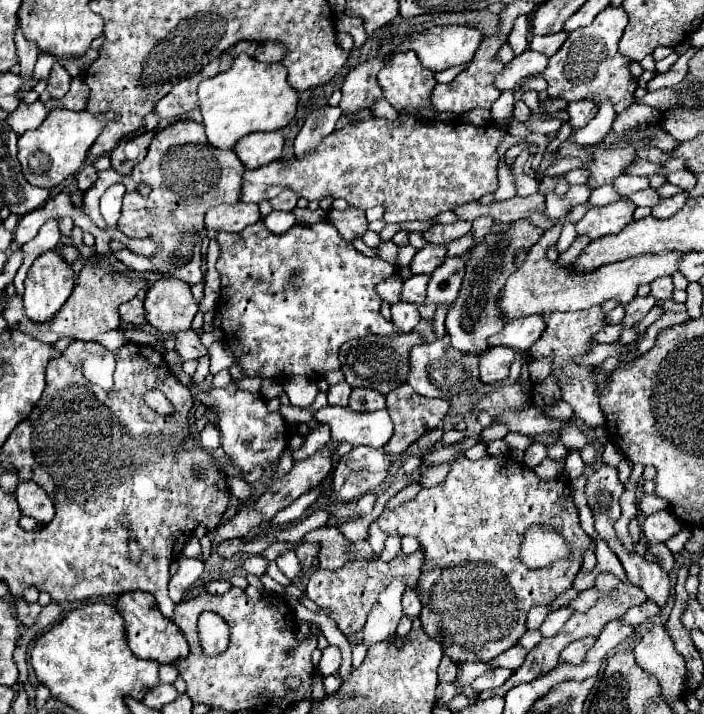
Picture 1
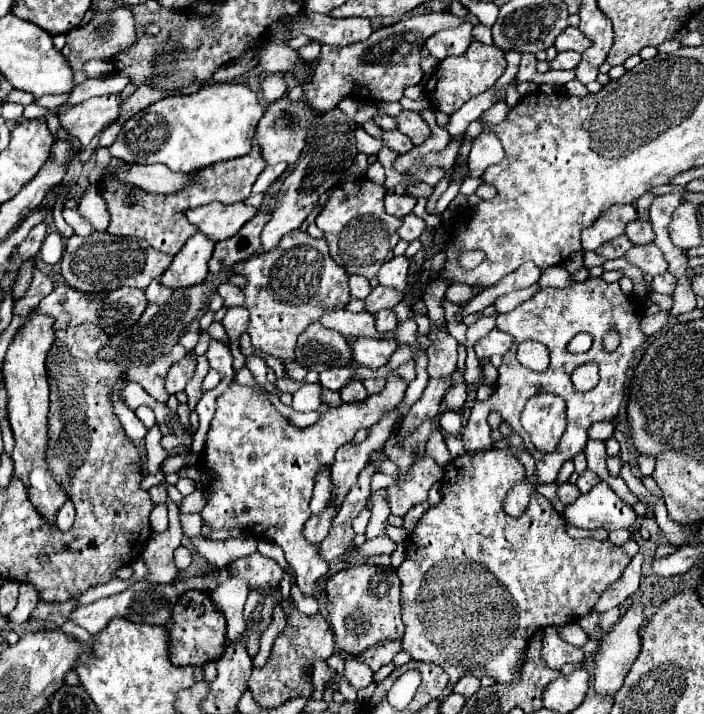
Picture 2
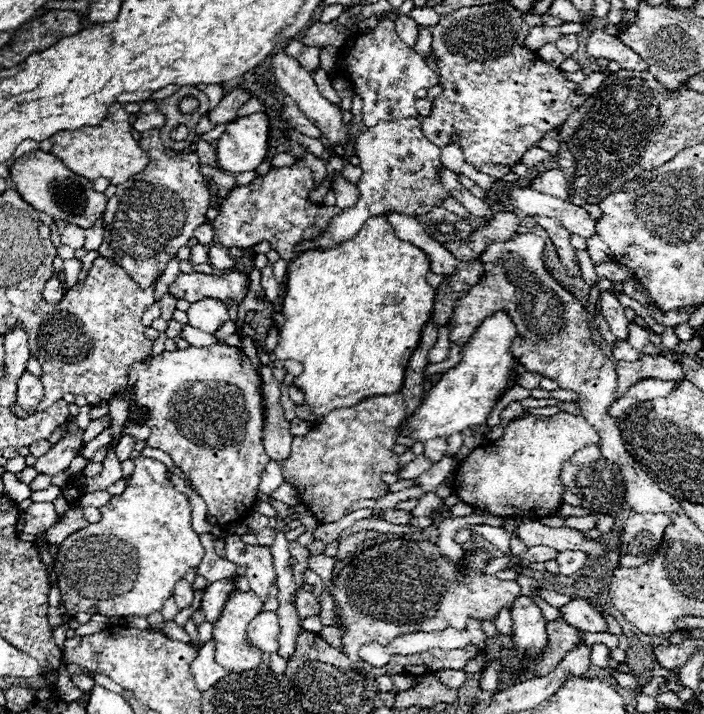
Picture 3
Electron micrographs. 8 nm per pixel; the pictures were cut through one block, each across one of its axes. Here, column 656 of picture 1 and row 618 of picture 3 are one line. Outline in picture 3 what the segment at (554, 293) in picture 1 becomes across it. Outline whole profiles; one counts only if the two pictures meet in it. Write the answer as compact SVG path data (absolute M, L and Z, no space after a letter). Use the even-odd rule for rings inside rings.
M260 612L248 626L250 642L264 654L274 654L278 650L278 616L276 612Z

